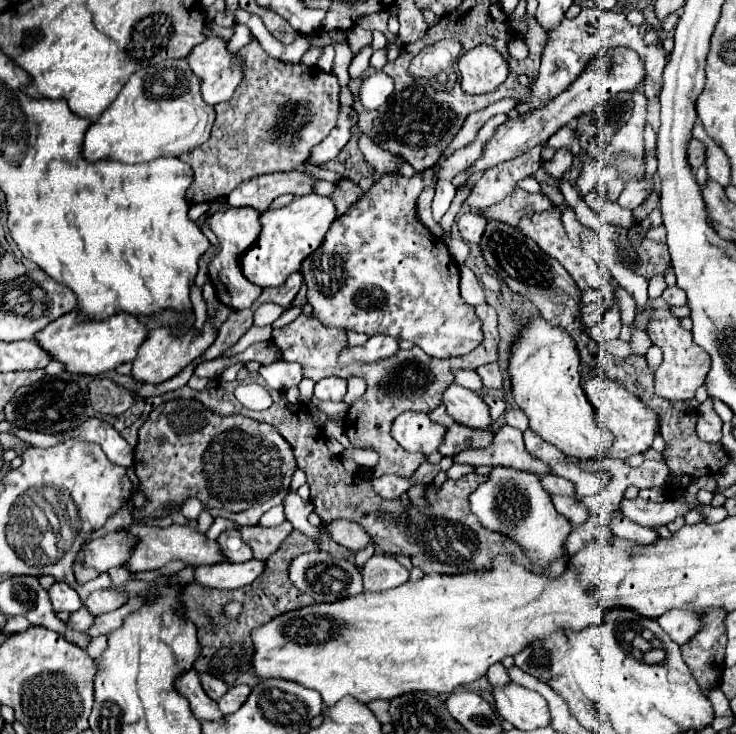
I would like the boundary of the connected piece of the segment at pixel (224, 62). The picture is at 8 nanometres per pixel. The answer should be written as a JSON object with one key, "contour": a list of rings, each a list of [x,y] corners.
{"contour":[[[206,38],[186,56],[190,70],[200,78],[200,92],[206,104],[216,106],[232,98],[242,80],[242,60],[226,50],[226,40]]]}

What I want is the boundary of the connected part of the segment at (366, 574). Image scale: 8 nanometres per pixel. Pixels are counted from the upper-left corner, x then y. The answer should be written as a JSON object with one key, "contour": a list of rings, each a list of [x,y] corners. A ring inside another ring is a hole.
{"contour":[[[376,552],[362,568],[366,592],[396,588],[396,586],[408,582],[408,576],[410,576],[410,572],[402,564],[398,564],[398,560],[394,556],[380,554],[380,552]]]}

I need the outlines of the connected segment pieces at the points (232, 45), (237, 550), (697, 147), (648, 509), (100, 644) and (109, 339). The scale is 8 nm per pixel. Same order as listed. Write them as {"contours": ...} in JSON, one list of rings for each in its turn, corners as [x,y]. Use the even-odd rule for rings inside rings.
{"contours":[[[[236,24],[236,26],[234,26],[234,36],[228,40],[228,48],[230,48],[230,52],[238,52],[238,50],[240,50],[242,46],[246,46],[250,40],[252,40],[250,28],[244,26],[244,24]]],[[[230,528],[230,532],[224,530],[216,542],[228,562],[246,562],[252,558],[252,550],[240,540],[238,528]]],[[[690,140],[690,146],[686,148],[686,154],[688,154],[688,160],[690,160],[690,168],[696,170],[704,164],[704,144],[700,140]]],[[[692,482],[682,500],[666,500],[660,504],[654,504],[654,502],[642,500],[642,498],[634,498],[634,500],[623,498],[620,503],[620,510],[626,518],[634,520],[640,526],[652,528],[658,524],[668,524],[676,516],[684,516],[692,506],[700,504],[697,500],[698,490],[701,490],[698,488],[698,484]]],[[[100,635],[98,637],[93,638],[90,641],[85,651],[92,659],[97,659],[102,654],[102,652],[106,649],[106,646],[107,646],[106,636]]],[[[68,312],[66,316],[60,316],[52,324],[48,324],[42,332],[38,332],[34,340],[52,356],[52,360],[62,362],[64,370],[72,374],[98,376],[102,372],[114,370],[124,362],[132,362],[140,344],[146,340],[146,334],[148,334],[146,326],[142,326],[136,316],[126,312],[118,312],[102,322],[94,320],[78,322],[76,312]]]]}

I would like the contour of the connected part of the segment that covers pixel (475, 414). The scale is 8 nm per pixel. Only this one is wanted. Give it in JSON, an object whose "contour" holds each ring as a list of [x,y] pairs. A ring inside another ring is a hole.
{"contour":[[[450,384],[444,392],[444,406],[454,422],[474,428],[474,430],[488,430],[490,428],[490,412],[482,398],[458,384]]]}

